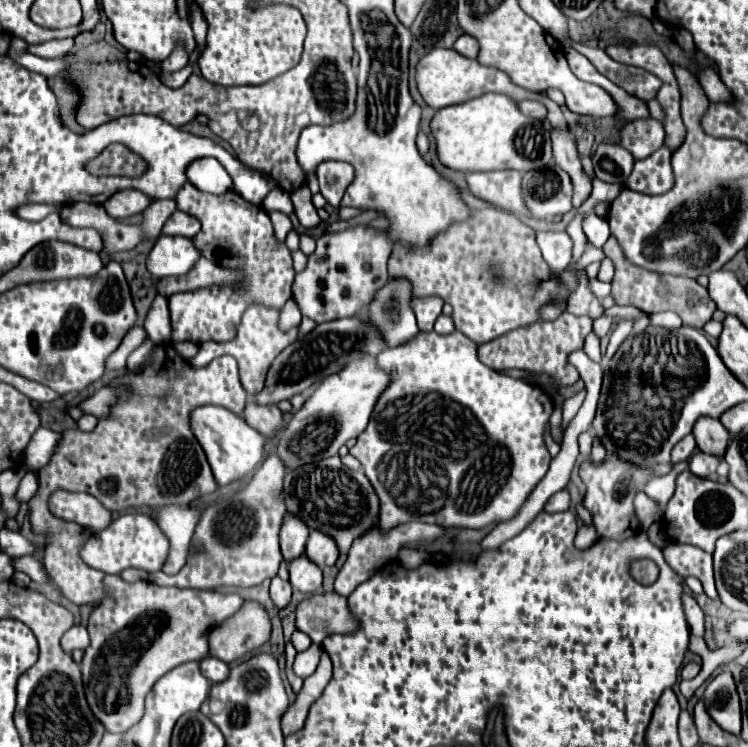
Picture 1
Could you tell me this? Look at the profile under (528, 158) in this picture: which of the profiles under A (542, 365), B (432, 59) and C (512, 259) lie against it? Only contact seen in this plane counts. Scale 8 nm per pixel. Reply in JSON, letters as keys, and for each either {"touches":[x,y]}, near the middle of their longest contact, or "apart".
{"A":"apart","B":{"touches":[477,96]},"C":"apart"}

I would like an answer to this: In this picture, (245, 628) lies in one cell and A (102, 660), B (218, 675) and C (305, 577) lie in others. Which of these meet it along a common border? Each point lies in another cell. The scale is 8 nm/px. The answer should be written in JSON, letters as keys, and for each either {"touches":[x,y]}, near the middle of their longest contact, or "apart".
{"A":{"touches":[219,624]},"B":{"touches":[219,659]},"C":"apart"}

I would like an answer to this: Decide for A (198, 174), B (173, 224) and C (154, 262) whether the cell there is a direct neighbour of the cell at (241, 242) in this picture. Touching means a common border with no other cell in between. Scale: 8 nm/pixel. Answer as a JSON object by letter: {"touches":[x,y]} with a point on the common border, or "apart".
{"A":{"touches":[206,191]},"B":{"touches":[196,218]},"C":{"touches":[196,247]}}

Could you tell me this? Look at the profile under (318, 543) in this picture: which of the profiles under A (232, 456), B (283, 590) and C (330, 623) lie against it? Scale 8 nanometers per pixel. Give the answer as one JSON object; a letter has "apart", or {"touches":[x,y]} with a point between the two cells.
{"A":"apart","B":"apart","C":"apart"}

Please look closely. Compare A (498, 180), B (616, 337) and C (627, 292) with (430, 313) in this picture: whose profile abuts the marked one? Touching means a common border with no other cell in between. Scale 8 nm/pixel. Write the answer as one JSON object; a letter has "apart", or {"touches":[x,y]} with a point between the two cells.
{"A":"apart","B":"apart","C":"apart"}

